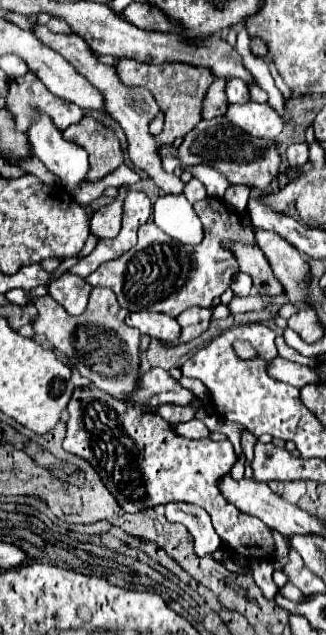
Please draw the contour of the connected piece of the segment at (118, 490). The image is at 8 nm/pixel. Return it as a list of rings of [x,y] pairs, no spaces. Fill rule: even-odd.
[[[80,386],[74,388],[72,400],[68,402],[64,450],[86,458],[126,512],[140,512],[166,502],[198,504],[210,514],[216,534],[230,550],[242,558],[272,558],[274,542],[270,528],[226,502],[216,488],[218,480],[236,462],[234,448],[228,440],[214,442],[210,438],[192,440],[180,436],[158,414],[136,412],[136,408],[122,404],[122,400],[96,386]]]

